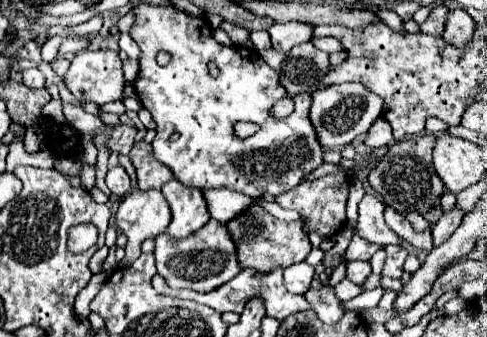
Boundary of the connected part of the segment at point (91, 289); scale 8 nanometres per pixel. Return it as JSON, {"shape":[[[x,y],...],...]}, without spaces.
{"shape":[[[104,271],[93,275],[87,286],[76,296],[73,310],[78,320],[83,320],[90,314],[90,303],[107,280],[108,274]]]}

